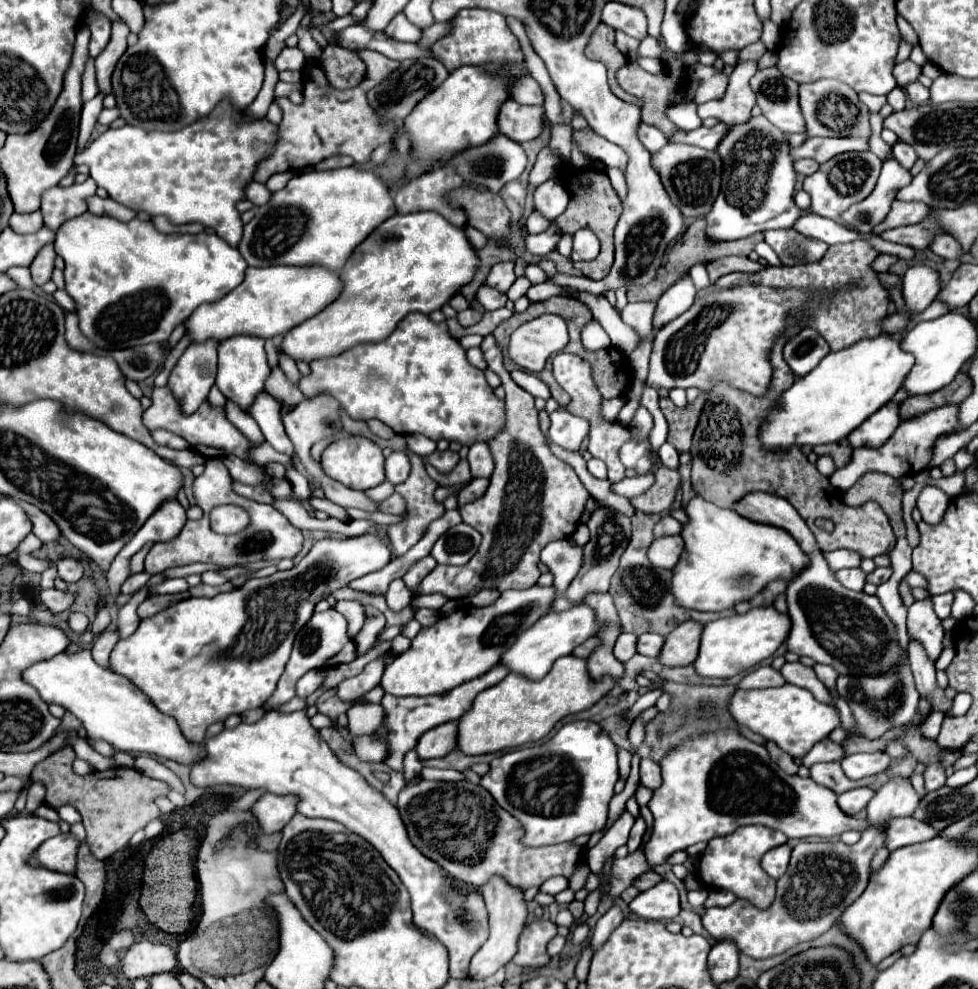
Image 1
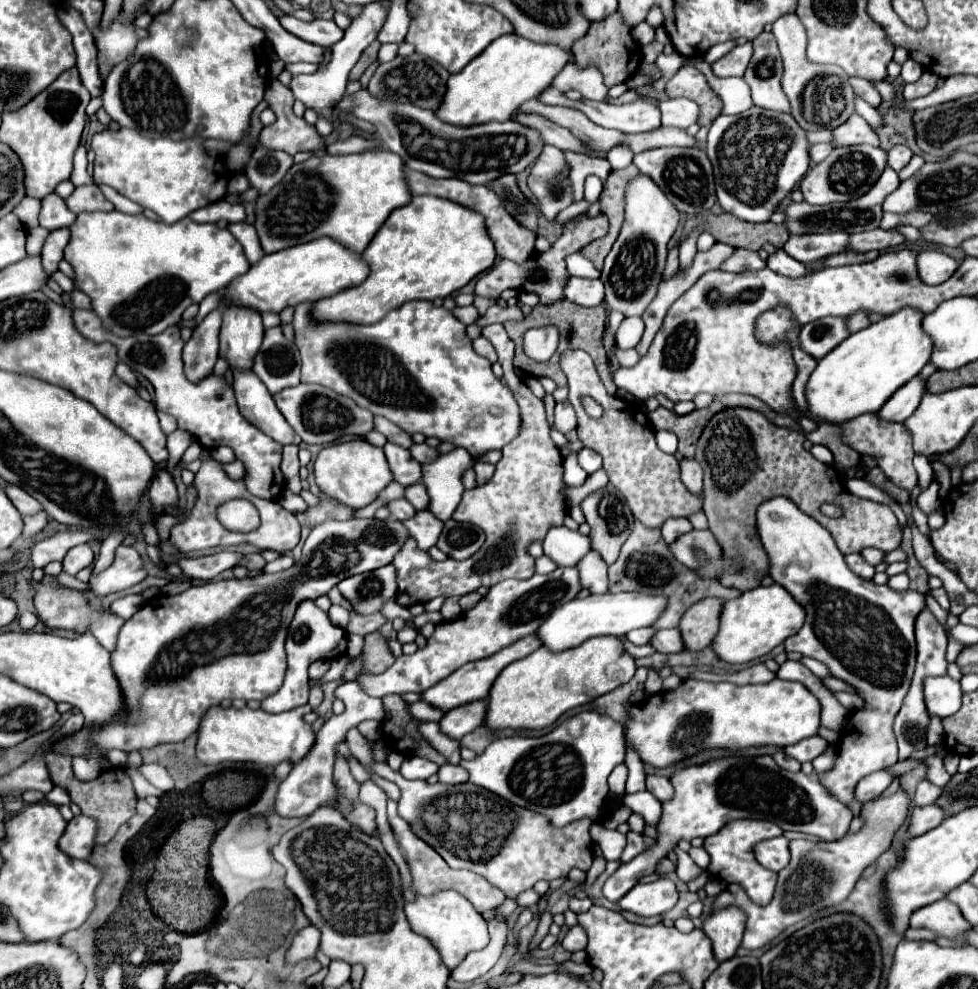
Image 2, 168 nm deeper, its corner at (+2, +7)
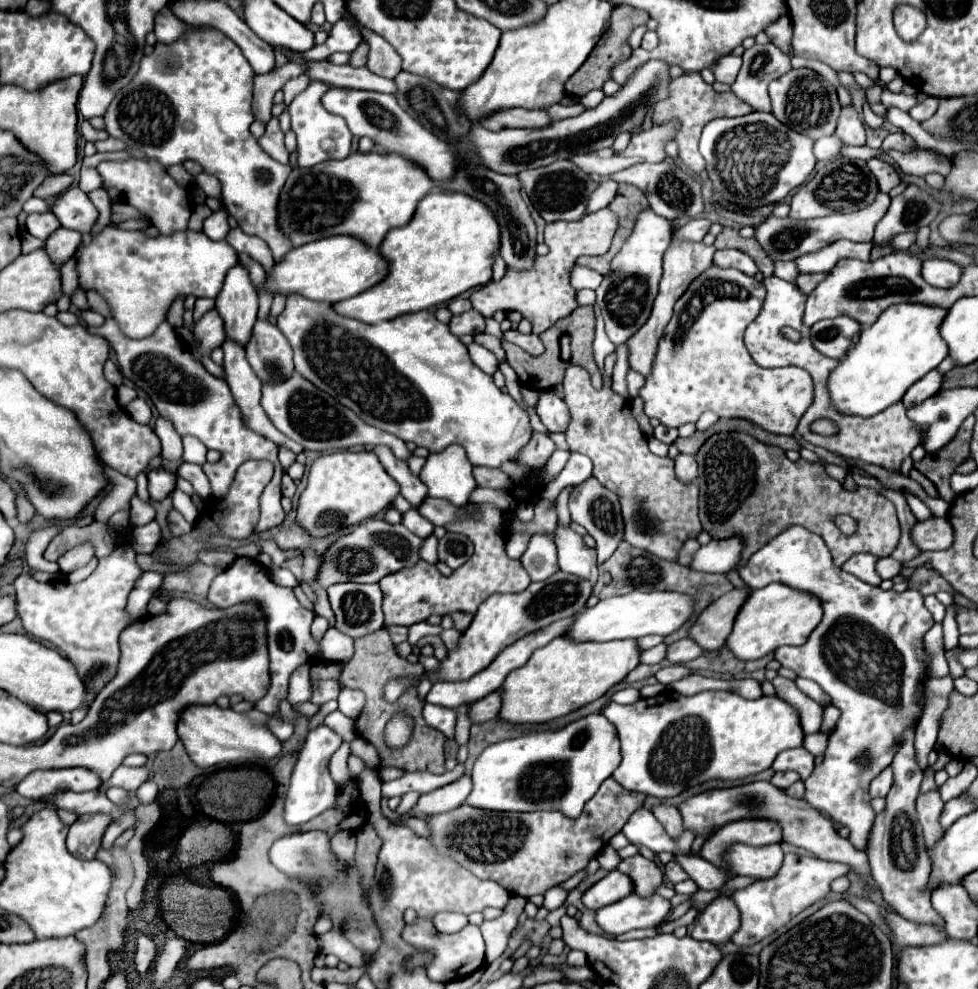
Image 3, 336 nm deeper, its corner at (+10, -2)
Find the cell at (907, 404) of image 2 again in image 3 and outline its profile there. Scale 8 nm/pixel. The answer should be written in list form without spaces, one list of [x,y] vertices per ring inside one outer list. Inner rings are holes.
[[[931,370],[927,376],[923,376],[921,380],[917,380],[903,396],[903,402],[905,406],[915,406],[915,404],[921,404],[923,400],[927,400],[929,396],[937,394],[941,390],[941,380],[943,380],[943,374],[939,370]]]

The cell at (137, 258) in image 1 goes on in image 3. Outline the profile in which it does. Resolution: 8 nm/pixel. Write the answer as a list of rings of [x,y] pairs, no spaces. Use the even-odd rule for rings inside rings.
[[[111,224],[111,226],[107,226],[97,238],[89,238],[89,236],[83,238],[83,244],[81,244],[79,250],[77,250],[77,260],[79,260],[79,266],[77,266],[77,268],[79,268],[79,284],[81,284],[81,288],[83,288],[83,290],[95,288],[99,294],[105,296],[105,300],[109,302],[109,306],[111,306],[111,310],[113,310],[113,316],[117,318],[117,322],[119,322],[123,334],[127,334],[129,338],[145,338],[145,336],[151,336],[151,334],[155,332],[155,328],[165,320],[171,302],[173,302],[179,294],[183,294],[183,296],[193,294],[193,296],[199,296],[199,298],[215,298],[215,296],[221,292],[221,288],[223,288],[227,270],[237,264],[237,252],[235,252],[225,240],[221,240],[221,242],[209,240],[203,232],[185,230],[185,232],[175,232],[173,236],[155,236],[155,238],[149,238],[149,236],[145,236],[143,232],[127,232],[127,230],[119,230],[119,228],[115,228],[115,226]]]

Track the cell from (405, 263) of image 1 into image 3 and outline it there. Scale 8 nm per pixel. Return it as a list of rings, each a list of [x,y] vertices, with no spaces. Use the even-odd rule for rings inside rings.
[[[429,192],[419,202],[413,220],[403,228],[391,230],[381,244],[381,252],[391,266],[389,276],[359,296],[333,304],[333,308],[341,316],[377,324],[407,312],[439,306],[465,290],[487,284],[493,274],[493,260],[499,246],[499,224],[493,212],[479,200],[463,192]]]

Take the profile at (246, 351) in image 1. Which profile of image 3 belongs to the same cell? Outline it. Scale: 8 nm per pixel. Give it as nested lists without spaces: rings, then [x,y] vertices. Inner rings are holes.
[[[241,262],[227,272],[223,290],[217,296],[217,310],[225,320],[227,338],[245,346],[257,320],[257,290]]]

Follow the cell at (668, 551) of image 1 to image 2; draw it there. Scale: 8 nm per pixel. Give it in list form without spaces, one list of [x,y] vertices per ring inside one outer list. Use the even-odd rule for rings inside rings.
[[[693,529],[693,531],[677,537],[677,541],[669,545],[669,551],[673,551],[673,557],[689,569],[695,569],[699,565],[695,559],[695,553],[693,553],[695,549],[703,549],[711,559],[717,559],[721,555],[721,547],[709,529],[705,529],[705,531]]]

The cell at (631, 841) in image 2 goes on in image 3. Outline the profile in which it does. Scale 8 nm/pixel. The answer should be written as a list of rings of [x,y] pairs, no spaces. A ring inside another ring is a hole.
[[[641,854],[633,858],[625,858],[617,870],[621,870],[631,878],[633,892],[639,896],[653,896],[655,890],[663,884],[663,872],[659,870],[659,866],[643,858]]]

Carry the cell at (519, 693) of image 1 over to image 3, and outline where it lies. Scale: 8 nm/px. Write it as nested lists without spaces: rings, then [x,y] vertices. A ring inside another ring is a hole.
[[[559,636],[535,650],[523,668],[507,676],[501,686],[505,696],[499,716],[513,724],[543,724],[565,716],[601,698],[613,684],[621,682],[639,664],[639,656],[637,640],[631,638],[615,642],[575,642],[569,636]]]

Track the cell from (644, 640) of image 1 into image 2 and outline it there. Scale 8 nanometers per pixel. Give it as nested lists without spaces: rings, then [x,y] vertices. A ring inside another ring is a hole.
[[[659,629],[659,631],[655,631],[651,645],[659,653],[679,653],[679,651],[683,651],[679,629]]]

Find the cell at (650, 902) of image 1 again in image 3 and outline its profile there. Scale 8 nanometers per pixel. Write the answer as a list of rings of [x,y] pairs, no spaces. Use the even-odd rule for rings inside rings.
[[[635,894],[625,896],[623,900],[603,906],[595,914],[595,922],[609,936],[619,936],[635,928],[655,928],[669,914],[671,904],[661,896],[641,898]]]

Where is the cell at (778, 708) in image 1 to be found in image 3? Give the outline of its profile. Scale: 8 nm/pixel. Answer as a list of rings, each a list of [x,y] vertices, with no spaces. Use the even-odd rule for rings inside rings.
[[[667,688],[653,698],[641,698],[627,706],[609,702],[603,714],[617,726],[621,738],[623,760],[613,772],[613,780],[627,790],[645,792],[661,800],[679,796],[679,788],[695,788],[709,780],[737,780],[759,774],[771,768],[779,750],[783,752],[803,744],[795,708],[789,708],[789,704],[777,696],[761,696],[759,700],[745,700],[735,692],[699,692],[695,696],[683,696]]]

